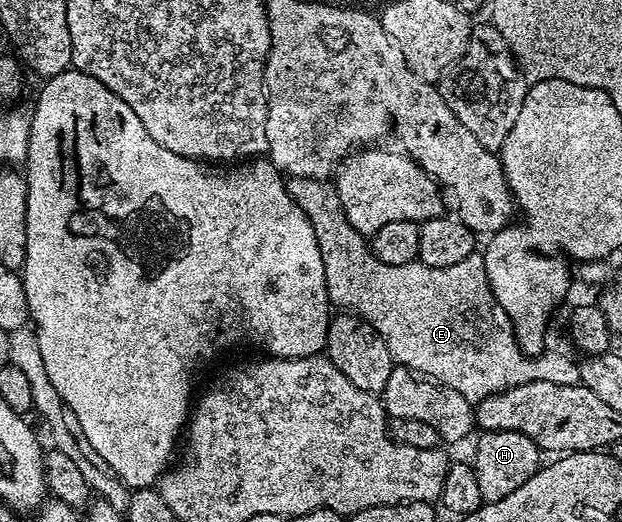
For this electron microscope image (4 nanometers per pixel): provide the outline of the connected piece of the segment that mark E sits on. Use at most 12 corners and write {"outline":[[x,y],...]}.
{"outline":[[293,178],[333,307],[473,404],[538,380],[483,253],[391,266],[331,185]]}

